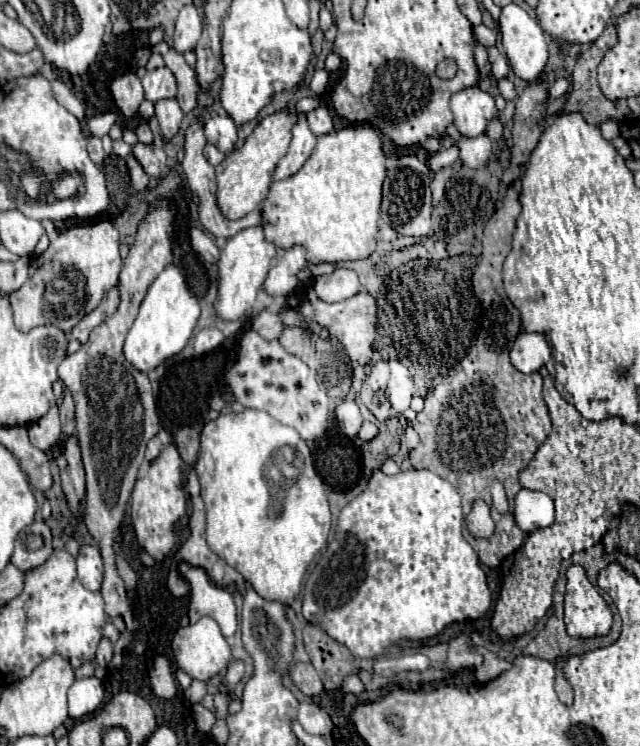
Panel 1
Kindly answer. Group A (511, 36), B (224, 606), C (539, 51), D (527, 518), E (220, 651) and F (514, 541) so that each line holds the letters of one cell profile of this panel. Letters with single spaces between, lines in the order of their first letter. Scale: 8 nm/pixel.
A C
B
D
E
F

